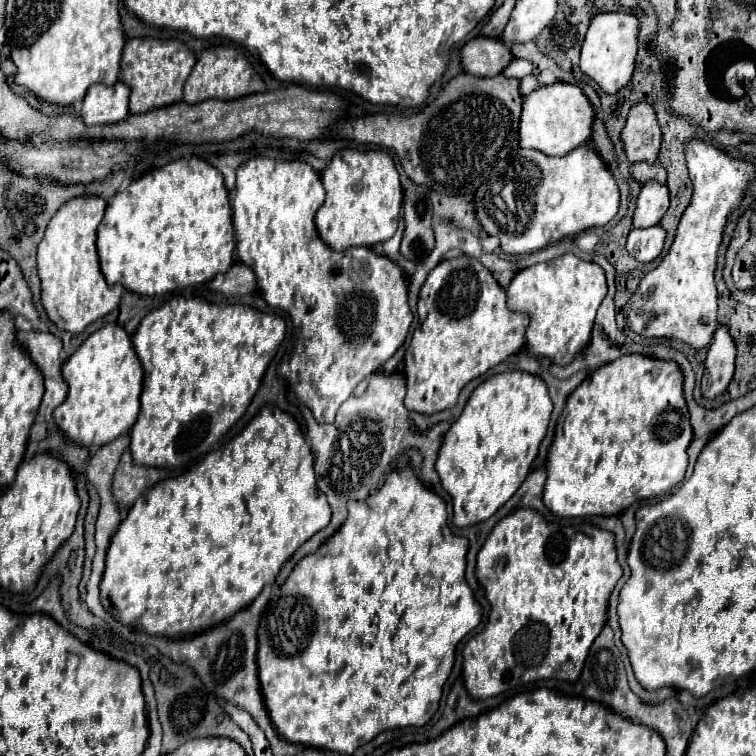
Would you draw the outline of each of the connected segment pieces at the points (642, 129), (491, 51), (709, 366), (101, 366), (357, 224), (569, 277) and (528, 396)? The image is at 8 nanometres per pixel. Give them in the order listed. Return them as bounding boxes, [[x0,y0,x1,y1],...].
[[621,102,661,164],[461,36,513,76],[701,326,735,398],[53,324,143,446],[315,150,403,250],[507,254,607,366],[435,372,551,526]]

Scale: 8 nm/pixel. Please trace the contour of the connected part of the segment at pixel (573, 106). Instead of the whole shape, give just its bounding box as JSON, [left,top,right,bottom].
[519,82,593,156]

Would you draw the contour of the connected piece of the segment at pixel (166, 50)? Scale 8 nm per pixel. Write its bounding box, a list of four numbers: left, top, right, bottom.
[121,38,195,114]

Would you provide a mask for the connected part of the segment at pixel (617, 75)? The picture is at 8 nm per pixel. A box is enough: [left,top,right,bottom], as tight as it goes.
[579,12,639,94]

